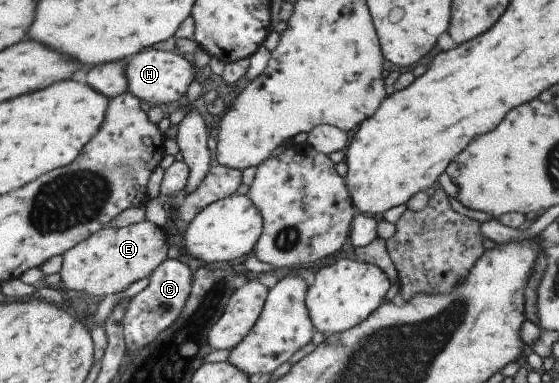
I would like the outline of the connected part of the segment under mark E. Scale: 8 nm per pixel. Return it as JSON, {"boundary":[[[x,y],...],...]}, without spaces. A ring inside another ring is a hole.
{"boundary":[[[144,219],[127,227],[106,227],[63,254],[59,273],[63,284],[70,290],[81,290],[92,296],[120,294],[134,282],[150,276],[170,258],[168,247],[166,232],[150,220]]]}

